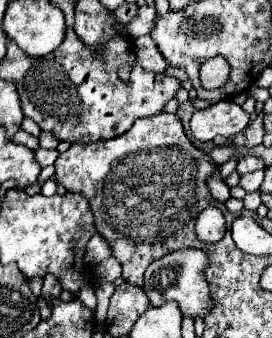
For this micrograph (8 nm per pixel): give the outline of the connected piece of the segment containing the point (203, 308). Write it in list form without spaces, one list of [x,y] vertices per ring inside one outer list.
[[[183,248],[151,262],[145,272],[145,282],[143,282],[143,290],[149,296],[151,306],[161,306],[169,300],[175,300],[185,318],[195,320],[195,318],[205,318],[207,314],[211,314],[215,304],[213,304],[209,282],[205,278],[207,260],[209,260],[207,252],[197,250],[197,248]]]

